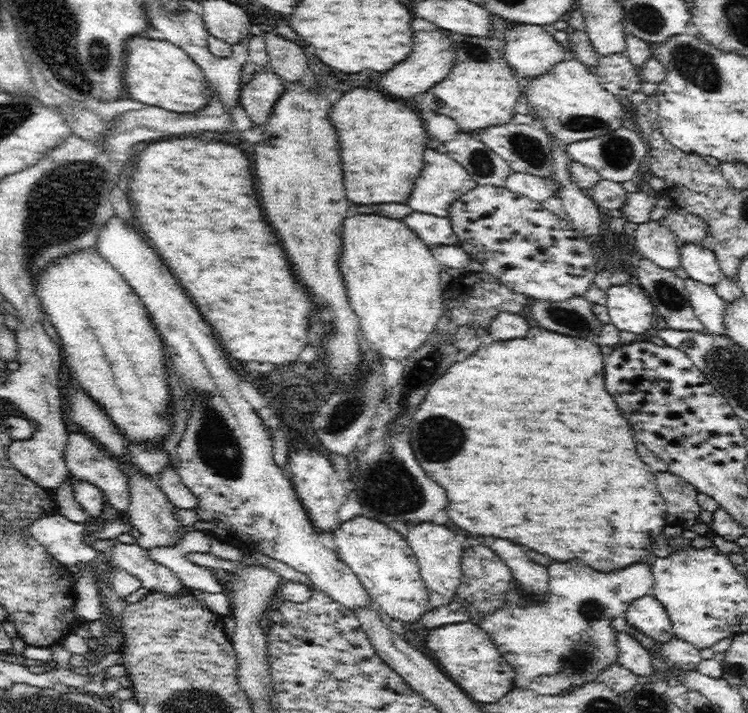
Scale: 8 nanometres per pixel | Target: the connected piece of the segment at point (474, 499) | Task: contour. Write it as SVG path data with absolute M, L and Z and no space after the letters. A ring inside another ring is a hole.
M532 328L526 338L512 338L504 342L494 342L488 348L478 348L476 354L450 366L450 370L432 384L430 394L426 396L424 404L410 424L410 444L426 474L440 486L444 486L448 494L446 510L454 524L480 536L514 540L516 544L530 546L532 550L548 554L550 558L560 562L578 558L584 560L588 566L606 573L630 566L652 554L652 545L667 526L667 504L654 484L655 474L650 472L650 468L636 452L632 428L604 388L605 357L602 358L602 354L598 344L592 344L590 340L566 340L566 336L562 334L540 334L540 328Z

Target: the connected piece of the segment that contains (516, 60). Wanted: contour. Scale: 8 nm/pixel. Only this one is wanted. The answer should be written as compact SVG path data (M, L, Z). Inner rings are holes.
M522 23L509 29L505 57L520 79L538 78L566 59L564 46L552 37L552 30Z

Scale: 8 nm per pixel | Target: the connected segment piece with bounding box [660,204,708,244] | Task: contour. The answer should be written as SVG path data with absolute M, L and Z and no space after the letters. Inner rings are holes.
M675 204L668 208L668 214L660 221L678 237L680 244L700 243L708 232L706 222Z

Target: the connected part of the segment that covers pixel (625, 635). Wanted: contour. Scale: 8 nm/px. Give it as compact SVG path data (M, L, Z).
M628 631L618 632L616 642L618 663L638 676L651 676L654 678L650 653L634 635L628 633Z

